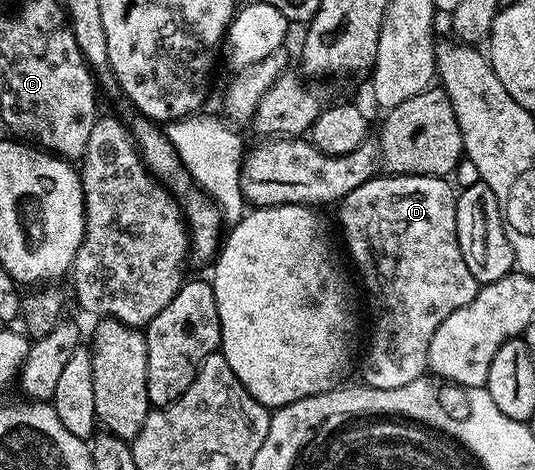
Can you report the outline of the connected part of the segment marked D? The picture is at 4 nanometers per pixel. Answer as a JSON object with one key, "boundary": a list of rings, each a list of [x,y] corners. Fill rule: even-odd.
{"boundary":[[[377,175],[370,178],[362,187],[354,187],[350,195],[346,195],[338,202],[340,209],[340,229],[344,232],[344,245],[348,248],[347,260],[356,264],[360,272],[360,281],[364,284],[364,293],[368,296],[368,309],[372,312],[372,334],[368,337],[368,350],[364,353],[363,384],[372,389],[394,391],[394,387],[406,387],[406,383],[414,383],[418,378],[425,376],[428,369],[428,352],[430,339],[434,339],[434,331],[438,331],[441,323],[446,323],[446,318],[454,315],[458,307],[466,307],[474,299],[478,282],[474,275],[470,275],[470,267],[466,267],[466,259],[462,259],[462,247],[458,247],[456,234],[456,198],[457,190],[452,190],[451,180],[443,177],[398,177],[395,175]]]}

